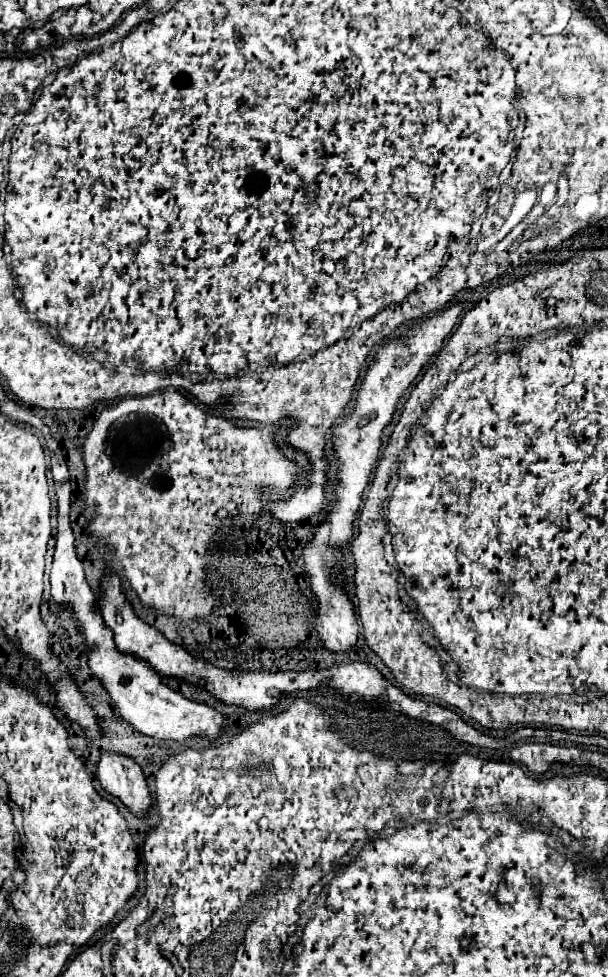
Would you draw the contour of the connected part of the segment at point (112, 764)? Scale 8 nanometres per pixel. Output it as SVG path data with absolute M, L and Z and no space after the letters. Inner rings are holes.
M104 751L98 761L98 779L102 787L136 815L144 817L150 807L150 789L140 765L122 753Z

